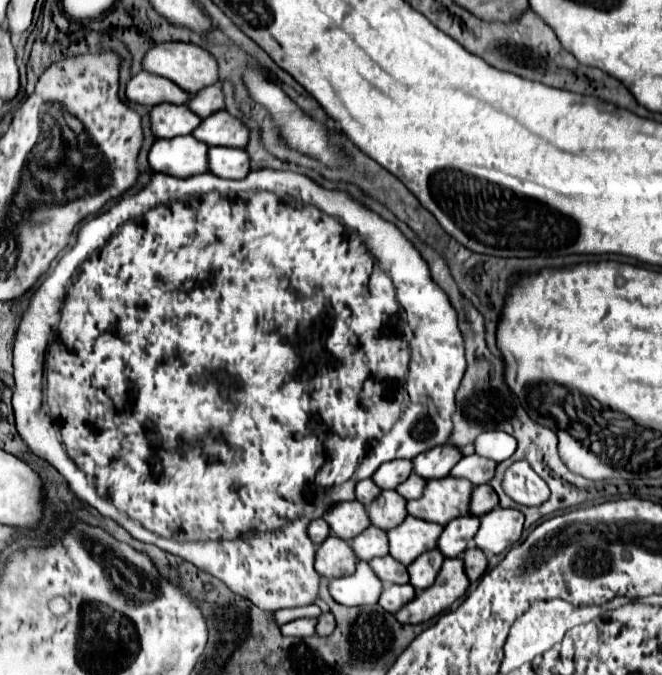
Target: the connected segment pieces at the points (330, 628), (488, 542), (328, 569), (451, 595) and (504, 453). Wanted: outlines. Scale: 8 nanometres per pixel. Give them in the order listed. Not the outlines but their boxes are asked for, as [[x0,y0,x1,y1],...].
[[317,613,335,637],[475,507,525,555],[315,535,357,579],[395,557,469,623],[475,431,517,463]]

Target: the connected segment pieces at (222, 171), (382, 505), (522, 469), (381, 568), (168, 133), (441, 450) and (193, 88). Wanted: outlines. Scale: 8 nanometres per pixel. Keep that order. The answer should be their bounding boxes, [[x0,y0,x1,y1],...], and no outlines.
[[209,147,251,179],[367,491,407,531],[503,461,549,507],[369,555,409,583],[151,103,201,139],[413,445,461,479],[143,43,219,95]]

